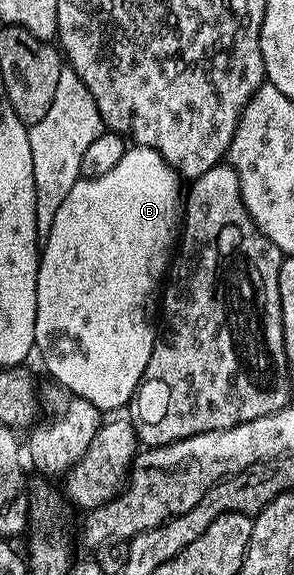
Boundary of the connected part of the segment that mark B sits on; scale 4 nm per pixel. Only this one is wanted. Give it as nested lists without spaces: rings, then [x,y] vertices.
[[[127,147],[124,158],[116,162],[108,174],[100,174],[100,178],[79,178],[76,186],[64,198],[60,210],[56,210],[56,218],[52,221],[52,230],[45,233],[44,243],[40,248],[38,261],[38,277],[36,278],[36,330],[34,346],[37,355],[42,355],[50,376],[58,384],[63,384],[70,391],[71,397],[92,402],[103,413],[110,414],[113,408],[122,408],[133,401],[138,383],[142,380],[144,370],[148,366],[148,358],[152,358],[156,339],[156,313],[160,308],[160,285],[167,275],[180,240],[180,225],[184,220],[184,184],[172,165],[164,162],[162,155],[154,148]]]

